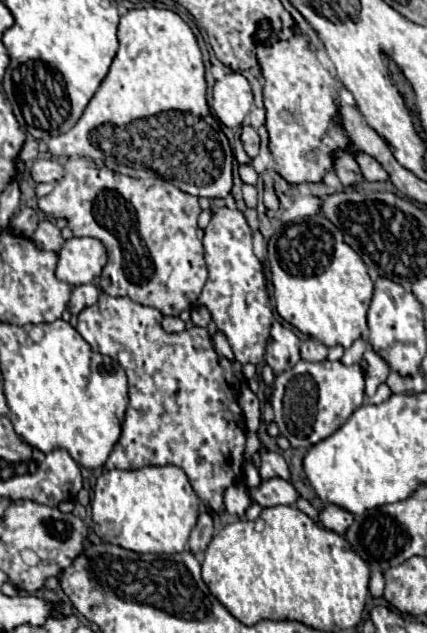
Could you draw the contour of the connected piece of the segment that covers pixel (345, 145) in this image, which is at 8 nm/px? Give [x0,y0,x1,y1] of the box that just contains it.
[255,22,357,184]

